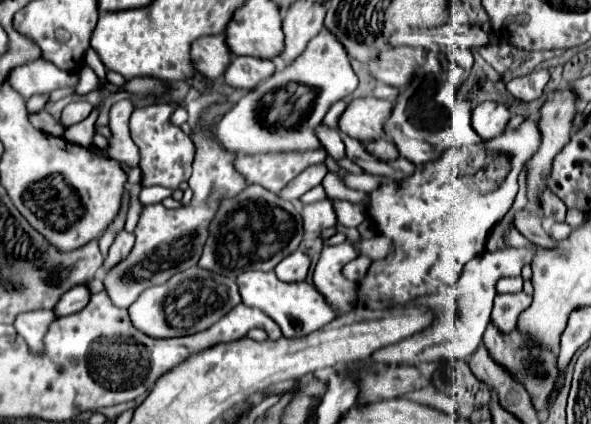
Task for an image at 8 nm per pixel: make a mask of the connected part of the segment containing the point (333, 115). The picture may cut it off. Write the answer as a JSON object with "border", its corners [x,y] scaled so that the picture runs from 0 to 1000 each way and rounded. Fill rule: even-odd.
{"border":[[[570,236],[560,255],[557,255],[557,264],[553,264],[553,274],[550,274],[550,292],[553,297],[560,297],[560,302],[570,302],[570,283],[574,283],[574,274],[577,274],[577,259],[584,259],[584,250],[587,250],[587,241],[584,236]]]}

